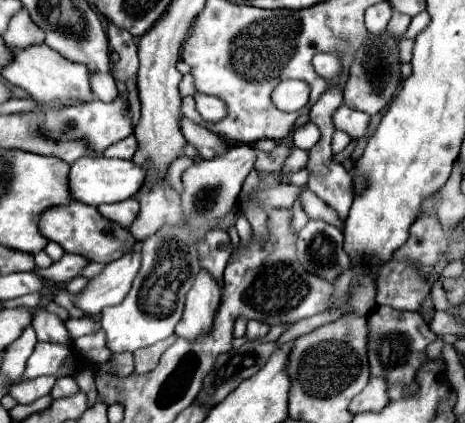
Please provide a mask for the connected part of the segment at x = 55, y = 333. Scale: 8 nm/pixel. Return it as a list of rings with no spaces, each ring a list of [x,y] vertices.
[[[38,307],[32,315],[32,327],[38,335],[38,341],[52,341],[52,343],[68,343],[70,335],[62,323],[62,319],[44,309],[44,307]]]

